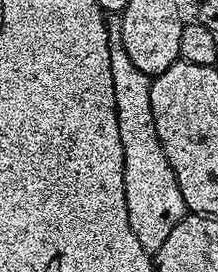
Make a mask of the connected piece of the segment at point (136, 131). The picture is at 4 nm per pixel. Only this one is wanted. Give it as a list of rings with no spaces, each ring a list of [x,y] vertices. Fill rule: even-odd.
[[[108,18],[107,32],[109,33],[109,69],[113,73],[113,97],[117,105],[117,129],[121,129],[125,205],[129,209],[129,229],[133,229],[137,241],[141,241],[141,249],[154,253],[161,249],[161,245],[165,245],[169,233],[173,233],[173,229],[183,220],[183,216],[188,214],[188,210],[185,197],[181,197],[181,189],[177,185],[175,170],[169,165],[169,157],[165,149],[161,149],[161,137],[157,137],[157,125],[153,121],[151,100],[152,76],[141,73],[141,69],[133,65],[129,53],[125,53],[125,45],[121,41],[121,18]]]

